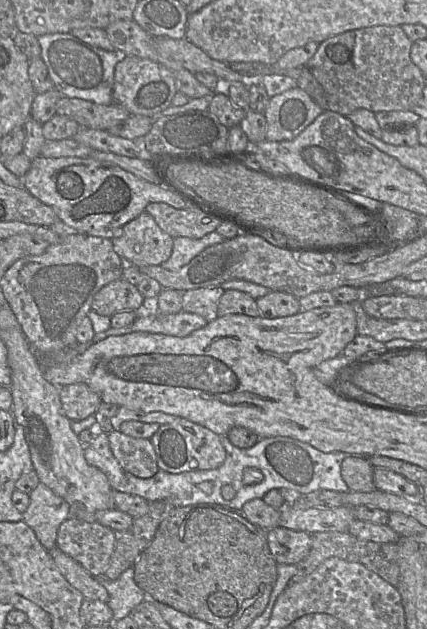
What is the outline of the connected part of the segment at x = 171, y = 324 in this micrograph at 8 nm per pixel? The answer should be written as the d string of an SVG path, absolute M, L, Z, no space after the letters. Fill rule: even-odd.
M157 297L145 298L145 303L136 312L137 317L130 325L122 328L109 328L105 332L95 333L93 342L103 340L111 335L123 335L131 332L186 337L208 323L205 318L195 313L185 311L176 314L160 313Z

